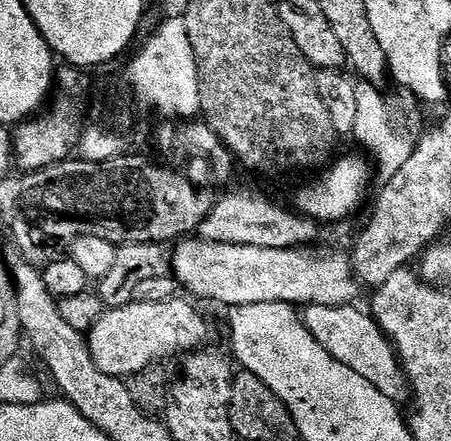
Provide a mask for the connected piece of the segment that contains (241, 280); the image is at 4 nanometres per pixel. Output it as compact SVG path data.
M199 236L177 241L174 249L170 254L171 273L183 289L185 286L193 294L193 299L209 298L226 308L274 302L290 302L297 308L346 306L357 301L358 279L347 253L319 254L312 250L316 248L251 247L210 242Z

